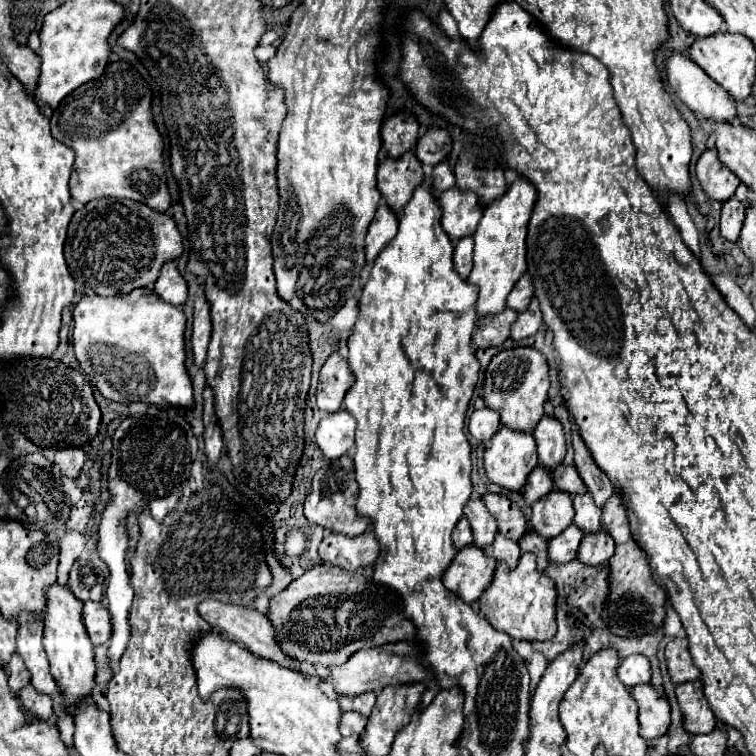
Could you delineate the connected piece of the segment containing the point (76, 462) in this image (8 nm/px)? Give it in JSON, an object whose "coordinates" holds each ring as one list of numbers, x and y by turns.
{"coordinates":[[63,447,55,451,55,463,65,477,77,477,85,461,85,453,79,447]]}

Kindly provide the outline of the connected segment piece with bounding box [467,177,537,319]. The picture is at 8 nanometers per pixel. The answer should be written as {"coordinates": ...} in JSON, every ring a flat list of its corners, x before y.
{"coordinates":[[517,177,503,197,495,199,493,203,489,203,489,207,485,207,485,213,473,235,475,239,473,269,467,277,467,283,473,283,479,287,479,299,475,303,477,319,483,319,483,315,501,313,505,309,509,291,515,287,519,277,527,271,525,235,527,235,527,223,535,205,535,197,537,197,535,187,527,179]]}

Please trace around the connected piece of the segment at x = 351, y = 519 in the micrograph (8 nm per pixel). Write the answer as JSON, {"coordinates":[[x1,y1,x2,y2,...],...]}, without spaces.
{"coordinates":[[343,455,341,459,327,463,325,467,321,467,315,473,311,493,305,499,305,517,311,523,315,523,331,533,343,533,343,535,357,537,367,531,369,519,357,515,355,499,357,499,357,483,355,483,355,475,353,475,353,461,351,461,351,457]]}

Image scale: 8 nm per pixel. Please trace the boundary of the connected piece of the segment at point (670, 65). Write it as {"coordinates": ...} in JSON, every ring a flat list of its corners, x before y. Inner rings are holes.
{"coordinates":[[671,51,665,57,663,73,667,77,667,83,677,93,677,97,699,117,705,117,709,121,731,121,731,117,735,117,735,101,727,95,727,91,717,83,713,83,713,79,699,65,687,59,681,51]]}

